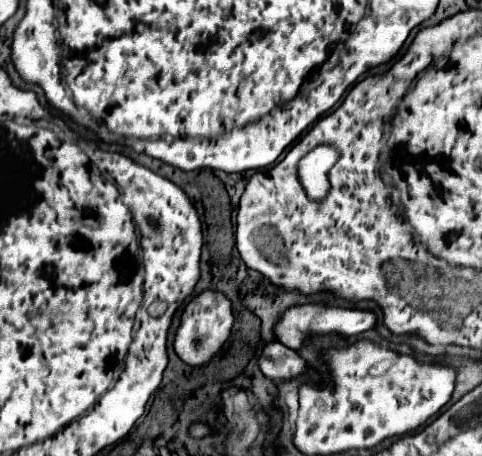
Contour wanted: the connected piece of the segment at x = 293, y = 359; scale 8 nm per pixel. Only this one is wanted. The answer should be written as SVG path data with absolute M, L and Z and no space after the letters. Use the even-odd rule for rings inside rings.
M276 340L268 342L262 348L260 358L258 358L258 368L262 370L262 374L266 378L270 378L274 382L288 380L288 378L308 372L306 362L292 348L286 348Z

